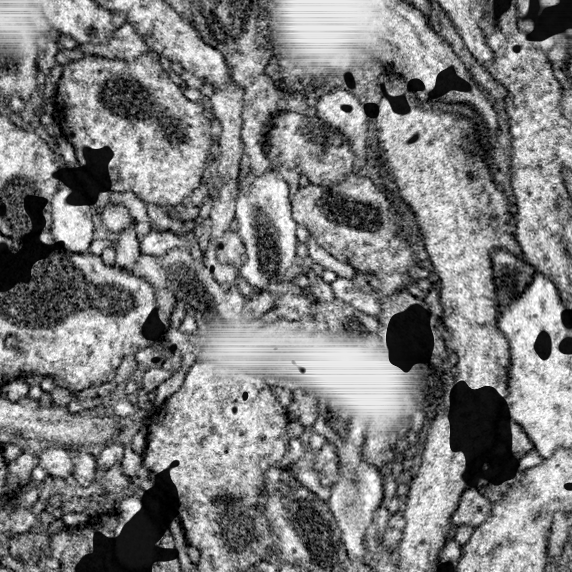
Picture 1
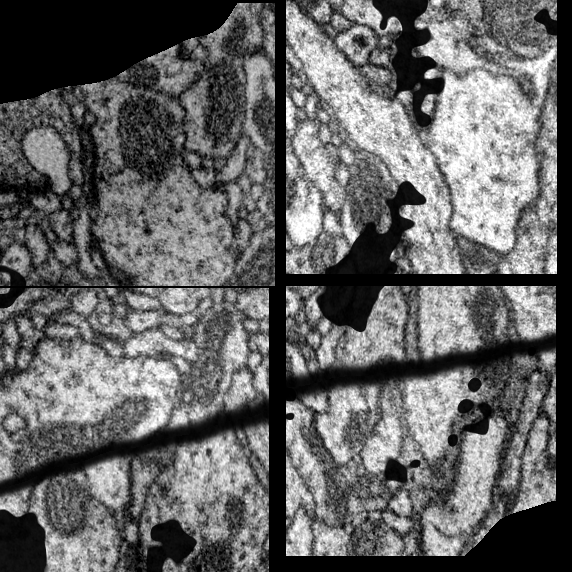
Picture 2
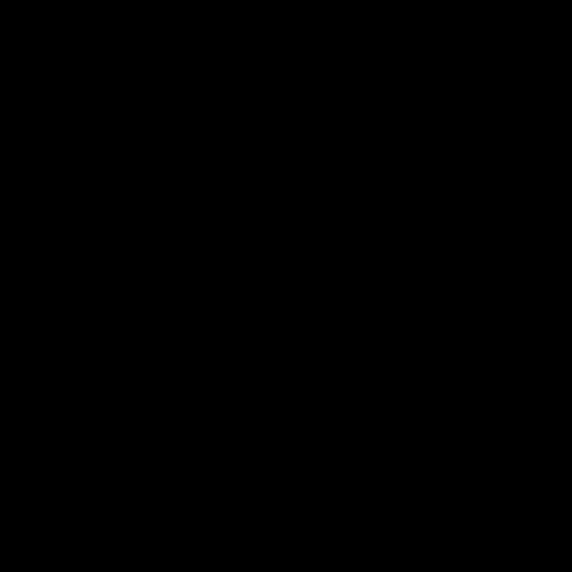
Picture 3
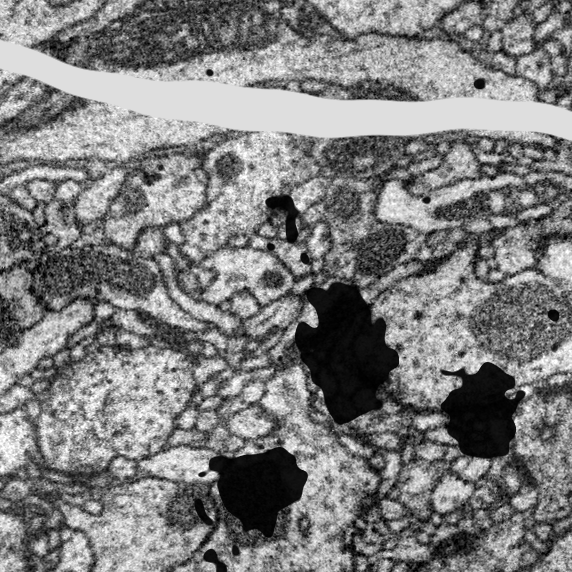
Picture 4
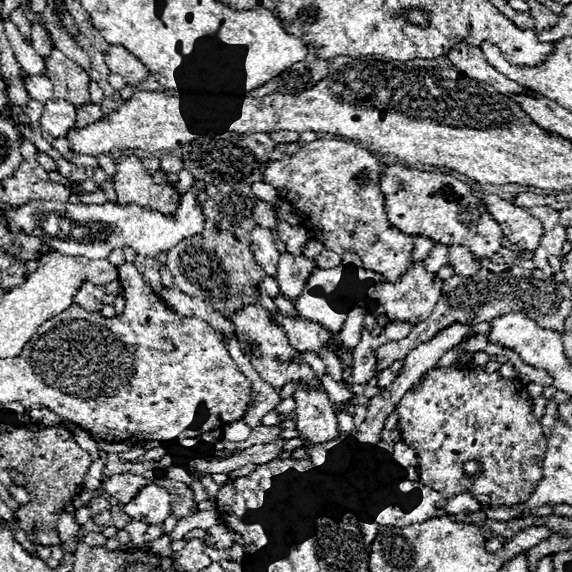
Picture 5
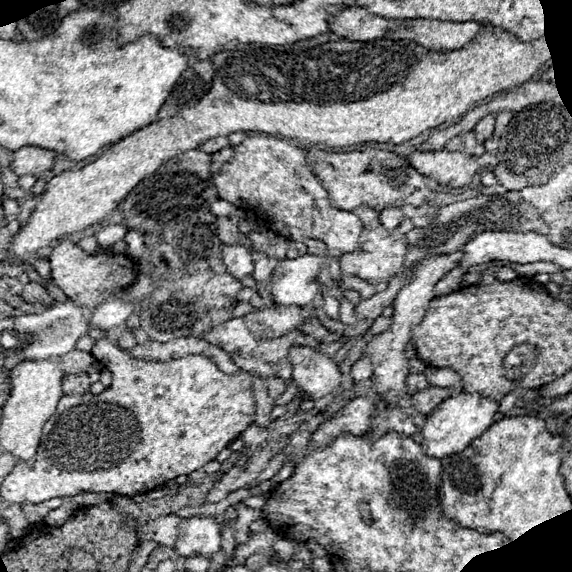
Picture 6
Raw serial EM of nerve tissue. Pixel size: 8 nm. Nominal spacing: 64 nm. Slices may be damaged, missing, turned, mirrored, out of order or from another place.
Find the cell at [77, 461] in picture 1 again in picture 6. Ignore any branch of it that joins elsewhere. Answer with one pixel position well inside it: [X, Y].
[164, 530]

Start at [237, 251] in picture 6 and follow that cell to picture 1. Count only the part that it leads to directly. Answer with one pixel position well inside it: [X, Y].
[289, 306]

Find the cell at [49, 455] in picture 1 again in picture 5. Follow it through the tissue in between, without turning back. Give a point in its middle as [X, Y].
[152, 504]

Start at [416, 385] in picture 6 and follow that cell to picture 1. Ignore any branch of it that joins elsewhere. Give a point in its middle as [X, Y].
[114, 217]

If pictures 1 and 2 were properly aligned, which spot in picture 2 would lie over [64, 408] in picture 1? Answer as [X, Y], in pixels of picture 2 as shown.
[30, 325]

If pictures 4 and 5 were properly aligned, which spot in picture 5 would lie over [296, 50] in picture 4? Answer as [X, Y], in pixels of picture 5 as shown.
[308, 105]

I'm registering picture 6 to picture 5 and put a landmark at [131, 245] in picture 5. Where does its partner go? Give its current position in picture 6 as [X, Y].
[97, 328]

